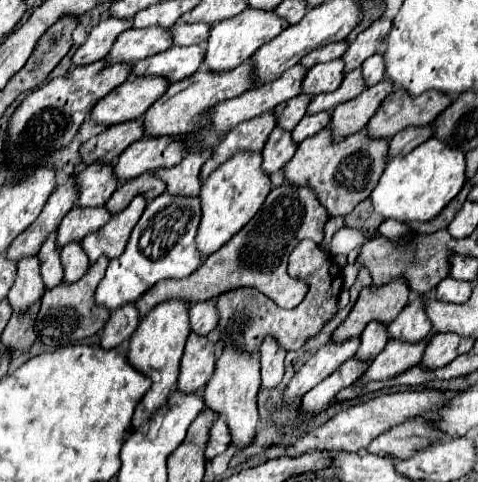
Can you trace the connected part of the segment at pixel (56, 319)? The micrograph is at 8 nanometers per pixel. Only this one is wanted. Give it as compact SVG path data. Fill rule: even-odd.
M100 257L80 281L60 283L58 287L44 293L44 297L40 301L40 311L36 317L34 333L44 343L46 349L60 349L60 347L78 343L78 341L98 333L100 329L104 329L110 313L106 309L94 305L94 291L96 291L100 279L104 277L106 267L108 267L108 259Z

